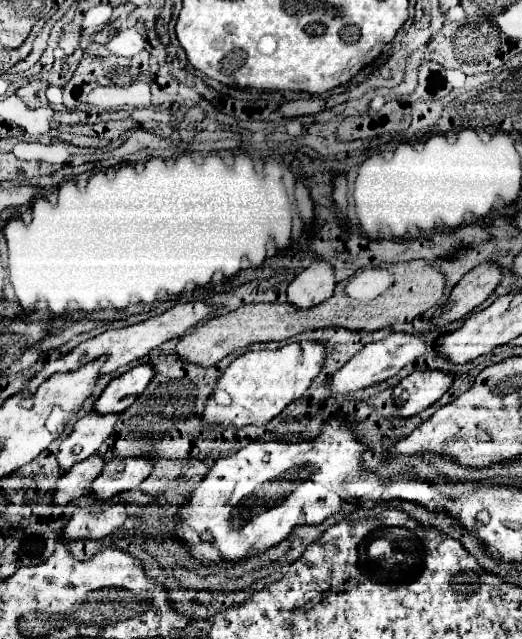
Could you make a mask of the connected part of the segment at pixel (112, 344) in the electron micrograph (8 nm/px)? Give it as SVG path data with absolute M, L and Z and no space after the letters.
M184 303L184 305L176 305L176 307L168 309L166 313L158 315L158 317L146 319L146 321L142 321L142 323L136 323L136 325L130 325L130 327L122 327L122 329L104 331L102 335L92 337L92 339L80 343L78 347L74 347L72 353L68 353L68 355L64 355L64 357L60 357L60 359L56 359L56 361L48 361L48 363L44 365L44 369L38 371L38 373L28 381L26 391L34 393L34 391L40 387L40 383L42 383L44 379L52 377L54 373L74 371L74 369L78 369L78 367L90 363L90 361L96 361L96 359L100 359L100 357L106 357L106 361L104 361L104 365L102 365L102 369L100 369L100 375L112 373L114 369L118 369L118 367L122 367L122 365L128 365L128 363L132 363L132 361L136 361L136 359L142 359L150 349L158 347L160 343L166 343L166 341L170 341L170 339L178 339L180 335L188 333L190 329L194 329L202 319L206 319L206 317L208 317L212 311L216 311L216 309L218 309L218 307L208 307L208 305L204 305L204 303Z

